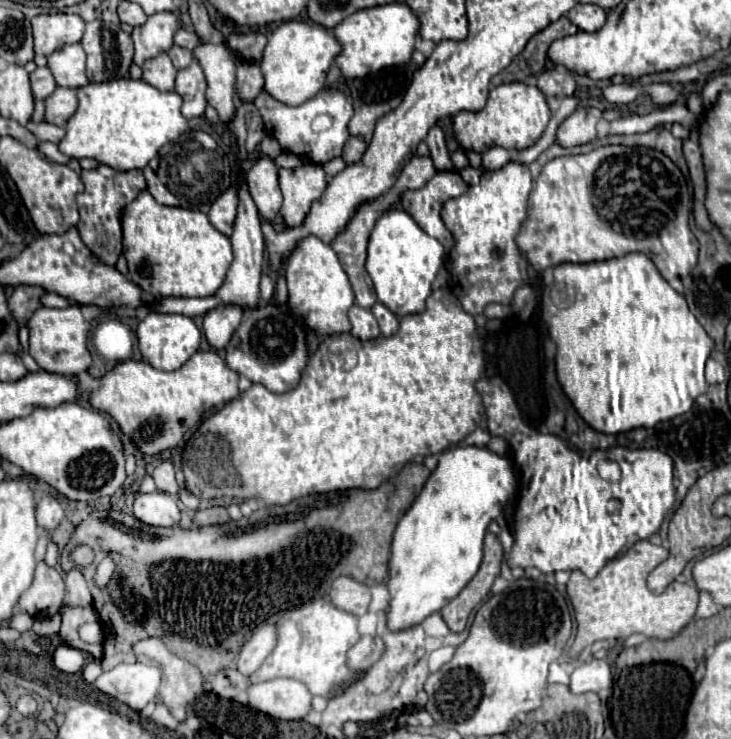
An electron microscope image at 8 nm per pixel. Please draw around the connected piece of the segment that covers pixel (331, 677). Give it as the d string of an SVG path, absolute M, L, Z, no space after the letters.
M317 599L283 613L277 625L277 647L267 657L267 661L251 675L251 683L261 683L277 677L291 677L303 681L313 695L329 697L337 691L343 691L347 685L359 679L359 673L347 665L347 651L361 637L355 615L335 607L327 599Z

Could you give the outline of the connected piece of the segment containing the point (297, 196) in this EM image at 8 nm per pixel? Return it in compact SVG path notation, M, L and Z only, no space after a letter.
M319 163L279 169L279 187L283 193L283 219L289 227L299 227L311 211L311 205L321 199L327 187L327 173Z

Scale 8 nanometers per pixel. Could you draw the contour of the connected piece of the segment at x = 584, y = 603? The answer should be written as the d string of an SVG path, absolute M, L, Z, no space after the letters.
M637 541L627 553L609 561L593 579L585 577L581 571L571 571L567 595L573 603L577 619L577 635L571 647L573 659L583 647L599 639L627 639L633 633L661 641L673 639L695 617L699 605L699 591L695 587L671 583L661 595L655 595L647 589L647 575L669 557L667 549L651 545L651 541Z

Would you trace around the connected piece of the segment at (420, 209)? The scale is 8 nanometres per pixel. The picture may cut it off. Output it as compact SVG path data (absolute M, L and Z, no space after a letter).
M437 171L431 181L427 181L421 189L409 190L402 193L401 201L404 210L423 225L425 233L431 233L431 237L443 241L443 247L449 251L453 247L453 237L449 229L441 221L441 207L447 199L459 197L467 185L463 183L461 175L457 171Z

